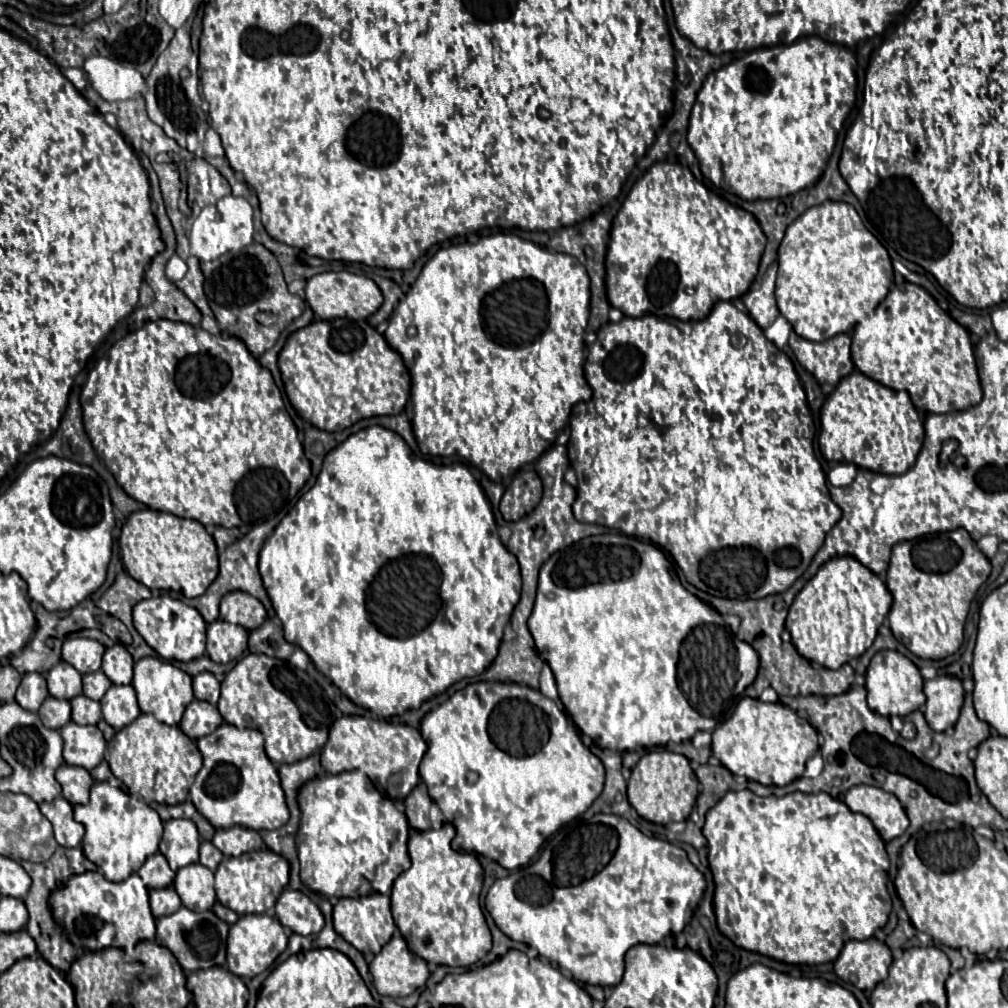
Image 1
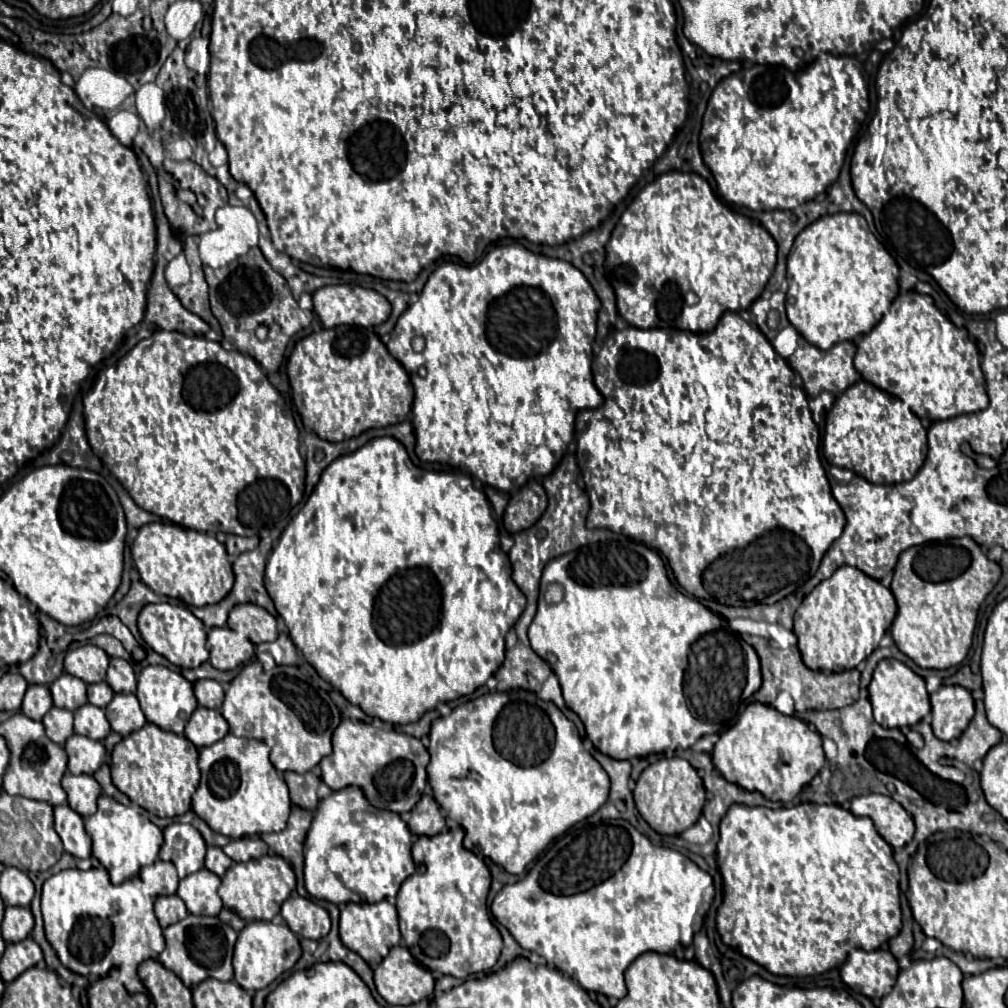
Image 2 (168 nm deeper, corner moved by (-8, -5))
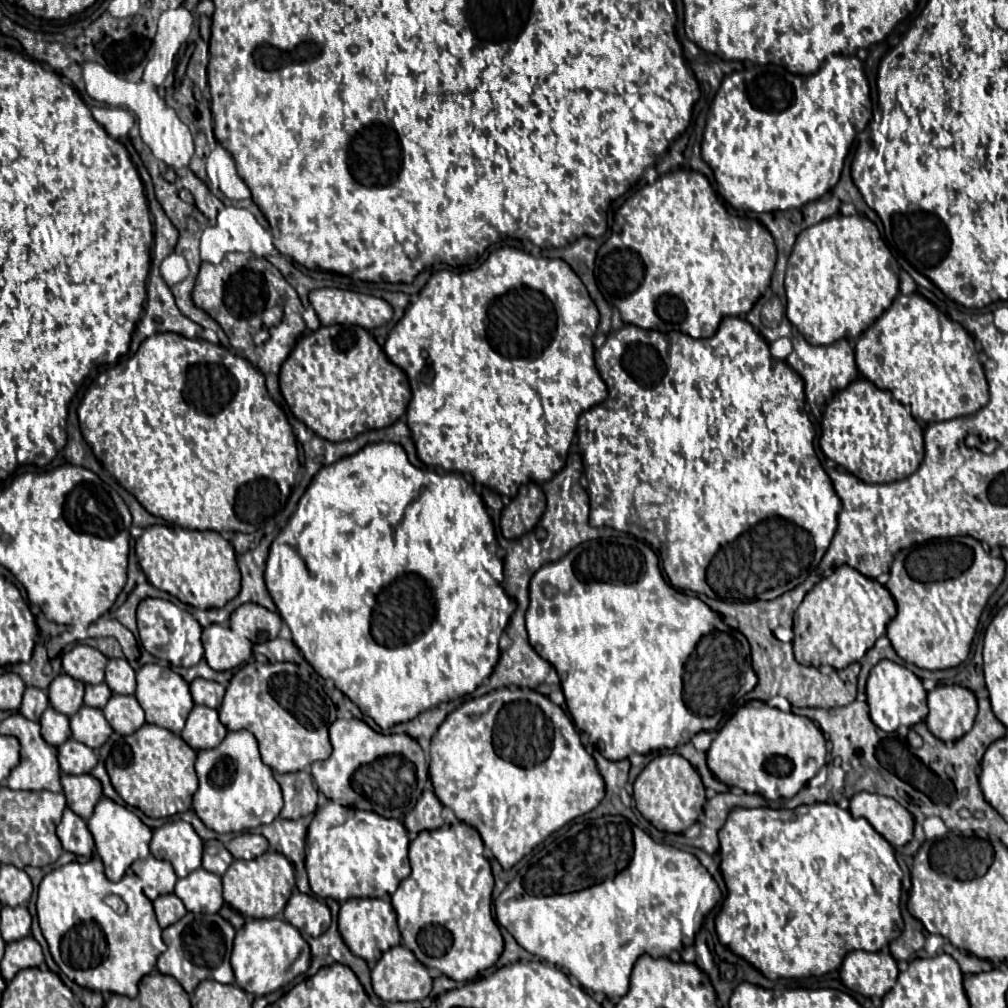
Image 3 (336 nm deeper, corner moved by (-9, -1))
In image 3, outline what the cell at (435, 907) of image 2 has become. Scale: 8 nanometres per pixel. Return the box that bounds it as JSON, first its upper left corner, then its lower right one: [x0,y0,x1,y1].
[391,823,503,981]

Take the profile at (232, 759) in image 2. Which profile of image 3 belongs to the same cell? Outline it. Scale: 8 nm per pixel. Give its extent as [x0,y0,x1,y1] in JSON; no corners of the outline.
[193,731,283,833]

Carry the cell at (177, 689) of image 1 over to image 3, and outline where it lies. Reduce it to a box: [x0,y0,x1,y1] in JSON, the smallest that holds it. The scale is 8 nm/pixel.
[135,665,193,733]

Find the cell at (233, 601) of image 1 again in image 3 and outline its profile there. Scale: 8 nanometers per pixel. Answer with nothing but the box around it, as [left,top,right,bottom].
[231,603,281,643]

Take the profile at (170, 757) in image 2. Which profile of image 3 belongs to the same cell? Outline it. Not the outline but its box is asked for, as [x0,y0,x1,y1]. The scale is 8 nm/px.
[105,723,199,817]

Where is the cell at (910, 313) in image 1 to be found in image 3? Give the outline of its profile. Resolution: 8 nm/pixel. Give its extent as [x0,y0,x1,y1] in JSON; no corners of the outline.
[855,293,989,423]

